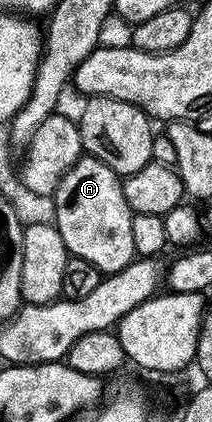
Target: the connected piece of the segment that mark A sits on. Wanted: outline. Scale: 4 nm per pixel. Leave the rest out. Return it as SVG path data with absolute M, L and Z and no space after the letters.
M82 156L80 162L63 178L55 199L55 227L72 259L91 262L91 266L106 277L127 270L138 259L133 231L135 213L127 202L122 177L117 176L111 166L99 162L94 156Z

